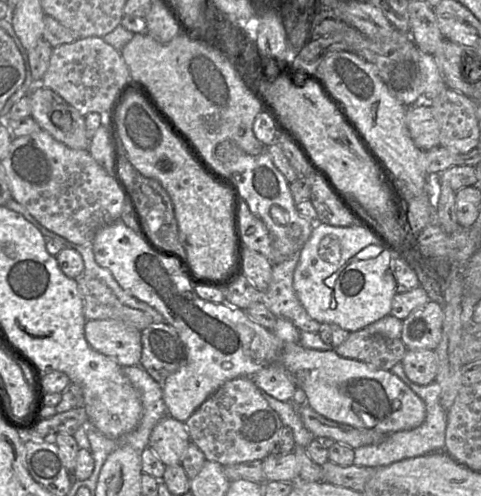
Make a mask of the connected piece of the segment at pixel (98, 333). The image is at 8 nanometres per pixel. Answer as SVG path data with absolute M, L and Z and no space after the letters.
M87 320L84 335L89 346L98 353L115 360L121 367L140 365L141 331L119 320Z

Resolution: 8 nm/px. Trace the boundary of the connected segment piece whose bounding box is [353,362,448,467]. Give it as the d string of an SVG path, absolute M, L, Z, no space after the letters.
M397 363L390 370L395 376L402 380L414 393L416 393L425 403L426 417L424 422L417 428L388 434L384 440L378 444L366 445L354 450L354 465L362 467L381 467L407 458L426 455L433 452L445 451L447 412L440 403L440 386L436 382L420 386L408 380L403 365Z

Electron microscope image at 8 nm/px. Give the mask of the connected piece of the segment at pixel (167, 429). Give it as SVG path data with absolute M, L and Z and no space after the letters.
M169 415L156 424L149 437L149 447L165 466L181 465L189 443L185 422Z

